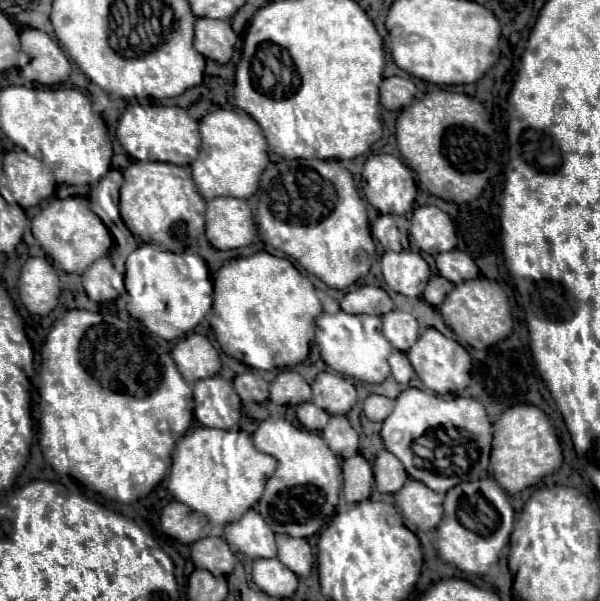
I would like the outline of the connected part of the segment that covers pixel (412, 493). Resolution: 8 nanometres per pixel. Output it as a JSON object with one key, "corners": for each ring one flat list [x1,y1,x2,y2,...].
{"corners":[[409,479,395,495,395,505,401,509,403,517,415,523,421,531,435,529,443,517,443,495,415,479]]}

